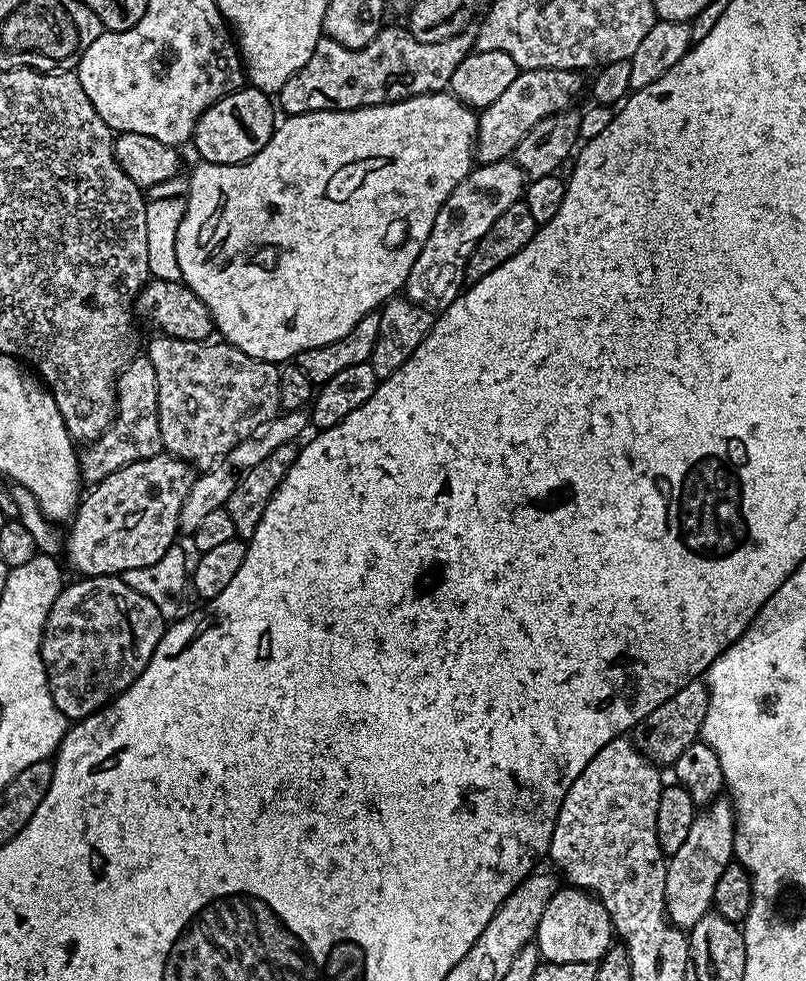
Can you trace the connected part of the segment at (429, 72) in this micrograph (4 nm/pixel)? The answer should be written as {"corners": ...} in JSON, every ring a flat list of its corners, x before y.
{"corners":[[457,34,448,40,442,41,439,46,411,46,412,48,387,48,383,42,371,44,368,48,347,48,338,42,327,38,317,40,314,50,307,53,302,70,298,70,294,76,286,81,282,86,282,90,278,93,278,104,281,109,285,108,288,116,297,116,298,114,306,114,307,112,349,112,350,110,358,110,359,108,369,108,370,106,378,106,386,104,393,100,405,100,411,96,426,96,429,94,440,94,445,91,450,82,450,78,454,78,454,70,458,70,458,62,462,62,473,51,474,40,471,35]]}

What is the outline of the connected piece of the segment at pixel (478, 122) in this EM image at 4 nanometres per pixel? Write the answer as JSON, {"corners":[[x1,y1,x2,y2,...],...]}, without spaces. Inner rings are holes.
{"corners":[[543,68,542,70,517,71,514,82,502,93,498,102,490,102,490,106,479,109,474,120,474,156,480,164,493,164,499,160,509,159,515,153,518,142,538,126,542,118,552,115,553,112,563,112,573,107,572,100,580,96,580,91,585,91,586,80,583,80,579,71,571,68]]}

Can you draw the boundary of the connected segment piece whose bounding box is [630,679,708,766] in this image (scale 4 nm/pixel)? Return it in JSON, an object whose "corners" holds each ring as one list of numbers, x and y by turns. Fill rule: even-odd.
{"corners":[[703,679,692,680,678,694,666,698,658,710,650,710,642,722,638,722,630,733,630,739,644,757,657,766,675,765,686,746,697,743,702,722,706,722,708,686]]}

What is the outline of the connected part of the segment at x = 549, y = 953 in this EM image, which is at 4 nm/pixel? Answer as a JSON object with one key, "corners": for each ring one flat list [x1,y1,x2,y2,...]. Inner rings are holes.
{"corners":[[560,886,550,898,536,927,534,948,541,952,550,964,586,962,596,964,614,944,614,929,608,911,595,895,582,888]]}

